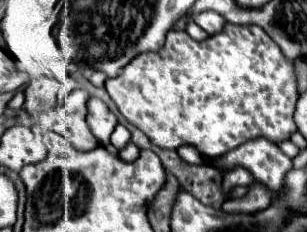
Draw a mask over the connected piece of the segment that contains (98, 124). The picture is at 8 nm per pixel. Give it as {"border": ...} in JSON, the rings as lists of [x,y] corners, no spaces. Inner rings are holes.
{"border":[[[92,97],[92,101],[88,103],[90,107],[90,113],[88,113],[88,125],[92,129],[92,133],[96,135],[96,139],[106,145],[114,127],[116,127],[116,115],[96,97]]]}

